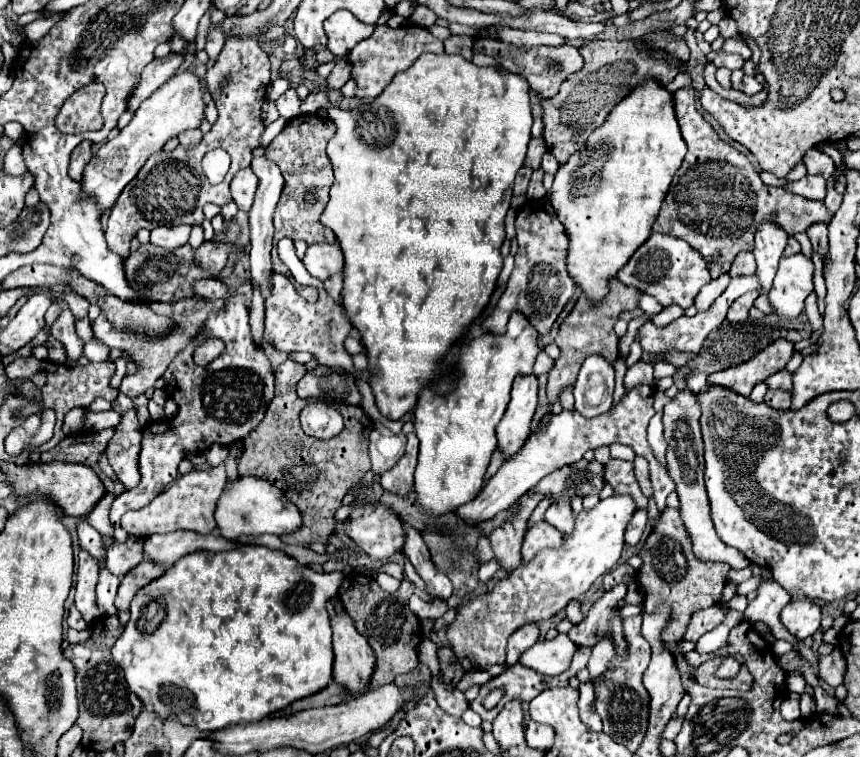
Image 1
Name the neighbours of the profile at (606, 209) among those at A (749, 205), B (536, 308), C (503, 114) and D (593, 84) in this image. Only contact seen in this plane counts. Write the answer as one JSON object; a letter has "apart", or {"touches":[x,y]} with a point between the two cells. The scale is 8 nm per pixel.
{"A":{"touches":[679,166]},"B":{"touches":[567,248]},"C":"apart","D":{"touches":[611,110]}}

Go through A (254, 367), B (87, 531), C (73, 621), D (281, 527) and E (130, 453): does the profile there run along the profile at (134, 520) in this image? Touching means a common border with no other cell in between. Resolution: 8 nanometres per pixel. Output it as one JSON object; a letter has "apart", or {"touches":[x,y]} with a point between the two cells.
{"A":{"touches":[149,502]},"B":"apart","C":"apart","D":{"touches":[216,505]},"E":"apart"}

